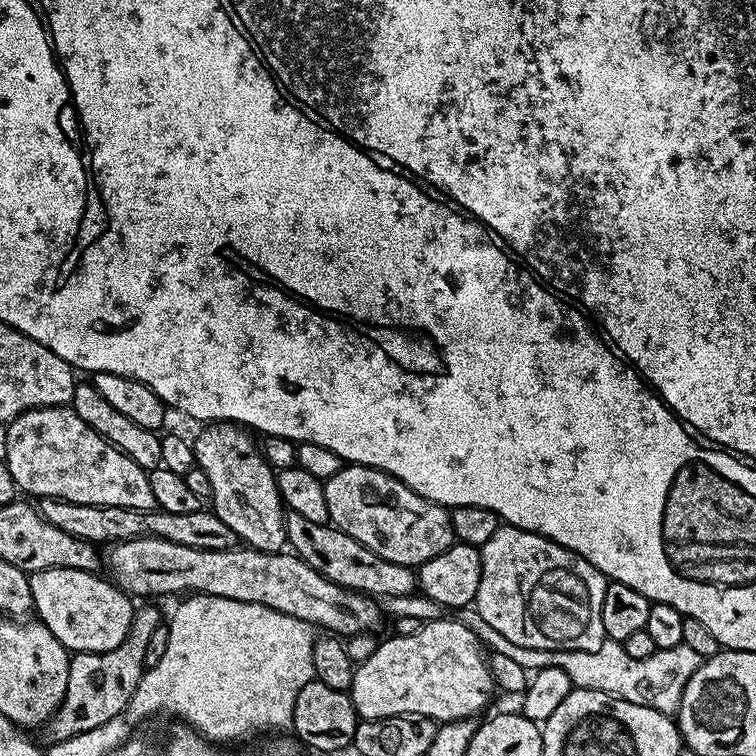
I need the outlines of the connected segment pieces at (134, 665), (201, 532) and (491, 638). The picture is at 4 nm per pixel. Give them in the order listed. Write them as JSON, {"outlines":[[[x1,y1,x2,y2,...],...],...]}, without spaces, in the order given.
{"outlines":[[[155,603,145,604,148,604,145,608,135,609,126,638,117,648,105,652,77,652,69,659,64,700,46,724,49,741,59,742,86,734,86,730,94,730,106,722,123,717,127,712,130,698,134,690,138,690,138,682,146,671,146,646,154,630,162,625,160,612,152,605]],[[41,499,38,511,50,526,58,526,58,530,66,530,66,534,74,534,74,538,82,538,97,546,115,545,121,540,135,540,142,536,157,536,160,540,178,542,178,546,190,546,199,552,202,550,226,550,237,547,236,535,216,517,215,511,201,510,190,514,170,514,153,510,135,512,122,506,86,506,65,500]],[[469,606,457,611,456,618,466,625,483,645,493,653,504,654,509,659,520,664,527,672,536,672,544,668,565,670,573,687,582,689,602,690,603,693,622,698,624,701,634,702,635,705,650,706,651,709,668,715,675,715,680,705,682,690,686,682,693,676,694,671,703,663,703,658,688,648,686,644,657,649,645,659,631,658,627,654,623,643,618,640,605,639,602,646,594,651,552,651,538,650,536,647,517,646,503,637,490,622]]]}

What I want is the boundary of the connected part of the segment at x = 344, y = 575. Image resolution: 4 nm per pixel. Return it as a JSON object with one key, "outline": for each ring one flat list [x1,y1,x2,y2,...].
{"outline":[[288,512,286,516,286,540,291,551,305,560,322,578,334,582,338,586,348,588,351,592,363,592,373,598,387,598,390,596,410,596,418,584,418,576,413,569,398,562,386,562,362,542,350,538,340,528,331,523,319,524,306,522,302,514]]}

